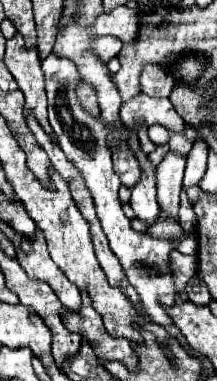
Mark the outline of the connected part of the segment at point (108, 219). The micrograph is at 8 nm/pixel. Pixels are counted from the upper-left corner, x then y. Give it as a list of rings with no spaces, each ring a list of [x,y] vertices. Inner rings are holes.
[[[51,52],[43,60],[41,66],[45,74],[45,92],[47,92],[47,102],[49,102],[49,124],[67,160],[73,162],[73,166],[79,170],[79,174],[85,180],[85,186],[91,192],[95,210],[99,214],[101,228],[109,240],[111,250],[119,258],[129,284],[137,290],[139,298],[143,300],[145,314],[155,324],[161,324],[161,326],[173,324],[165,312],[165,306],[175,304],[175,286],[173,286],[173,278],[169,270],[169,252],[177,250],[179,246],[177,240],[195,240],[195,236],[181,234],[179,238],[155,238],[151,234],[139,234],[131,228],[131,220],[123,214],[123,208],[117,196],[121,182],[119,182],[119,176],[113,172],[113,164],[111,164],[111,148],[109,148],[111,126],[101,116],[91,116],[83,108],[81,100],[75,94],[81,82],[81,74],[71,60],[61,58]]]

